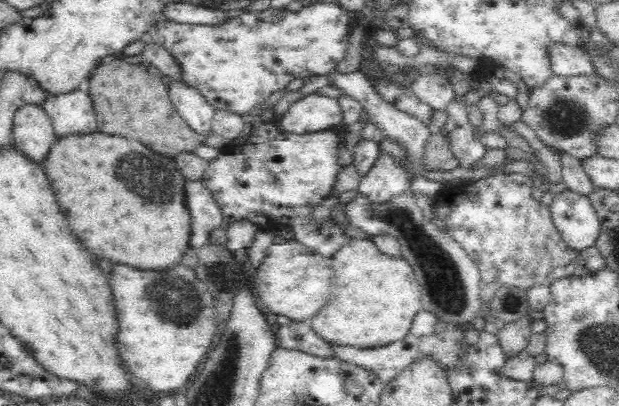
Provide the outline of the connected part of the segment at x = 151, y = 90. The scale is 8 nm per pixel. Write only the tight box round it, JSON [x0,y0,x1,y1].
[89,56,203,156]

